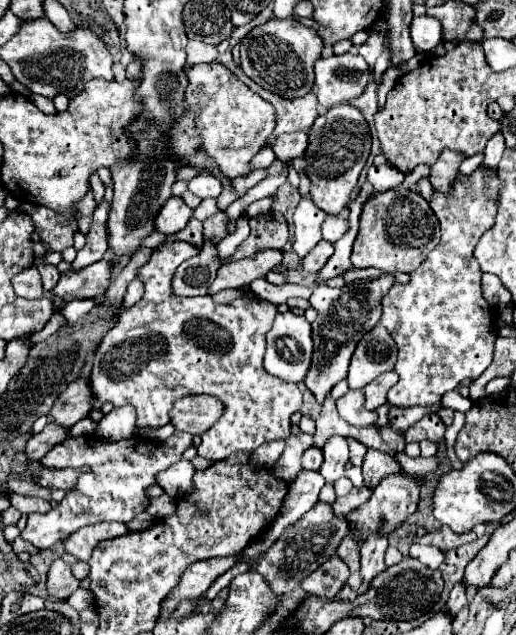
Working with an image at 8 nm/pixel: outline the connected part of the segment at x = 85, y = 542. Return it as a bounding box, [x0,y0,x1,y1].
[64,522,128,562]

